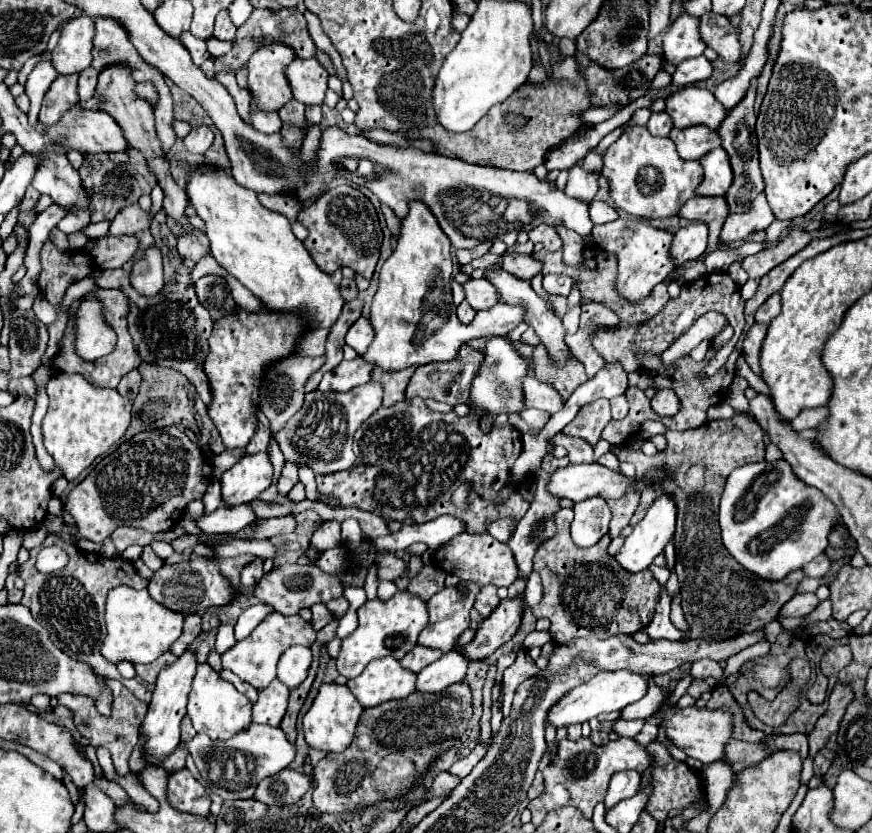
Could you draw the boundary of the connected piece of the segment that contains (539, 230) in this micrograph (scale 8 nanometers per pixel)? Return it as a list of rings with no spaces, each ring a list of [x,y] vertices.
[[[538,225],[538,227],[534,227],[534,229],[528,233],[528,237],[530,237],[532,243],[542,243],[544,249],[548,249],[548,251],[558,251],[558,249],[562,249],[562,239],[560,239],[558,233],[556,233],[552,227],[548,227],[548,225]]]

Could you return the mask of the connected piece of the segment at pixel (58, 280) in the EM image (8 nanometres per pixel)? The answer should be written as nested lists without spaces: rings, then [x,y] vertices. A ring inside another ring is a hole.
[[[52,241],[42,247],[42,273],[40,273],[40,291],[50,303],[60,303],[64,291],[74,281],[80,281],[86,275],[92,275],[90,259],[84,251],[66,251],[60,253]]]

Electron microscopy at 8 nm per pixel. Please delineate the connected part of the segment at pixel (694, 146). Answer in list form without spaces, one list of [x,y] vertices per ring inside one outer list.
[[[692,125],[688,129],[672,129],[670,139],[676,143],[682,159],[700,159],[704,157],[704,153],[720,147],[718,131],[708,129],[706,125]]]

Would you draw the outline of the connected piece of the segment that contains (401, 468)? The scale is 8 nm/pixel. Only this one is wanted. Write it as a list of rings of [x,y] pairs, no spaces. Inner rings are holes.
[[[414,397],[392,407],[382,405],[366,419],[354,433],[354,467],[316,475],[316,485],[320,499],[336,499],[338,507],[358,507],[384,519],[392,519],[396,513],[396,519],[398,515],[400,521],[410,521],[412,517],[416,523],[426,523],[440,515],[454,515],[464,521],[468,533],[486,533],[488,521],[512,517],[518,525],[528,511],[528,501],[522,499],[510,479],[520,451],[520,431],[510,423],[494,425],[490,433],[482,433],[478,419],[472,415],[458,417],[454,411],[434,413],[420,397]],[[462,481],[474,485],[468,513],[450,503],[454,489]],[[504,487],[512,491],[510,497],[496,505],[496,495]]]

